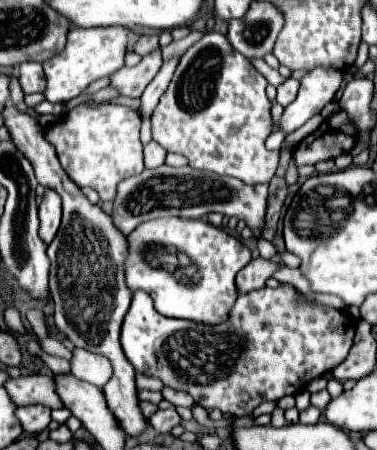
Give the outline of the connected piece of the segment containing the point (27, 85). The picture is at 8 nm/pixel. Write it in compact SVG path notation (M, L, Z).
M25 62L21 64L19 70L19 82L25 94L33 94L33 92L43 92L45 90L45 74L43 74L43 66L37 62Z

